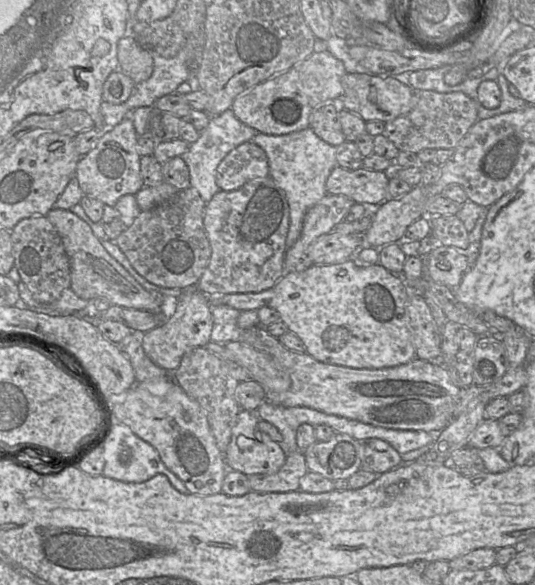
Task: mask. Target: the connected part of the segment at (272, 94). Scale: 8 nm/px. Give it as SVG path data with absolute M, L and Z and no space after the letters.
M315 40L314 52L289 70L277 74L237 96L232 104L234 115L257 132L267 135L283 135L306 129L310 126L313 111L327 101L337 101L343 94L342 79L346 70L342 61L326 49L326 41Z

